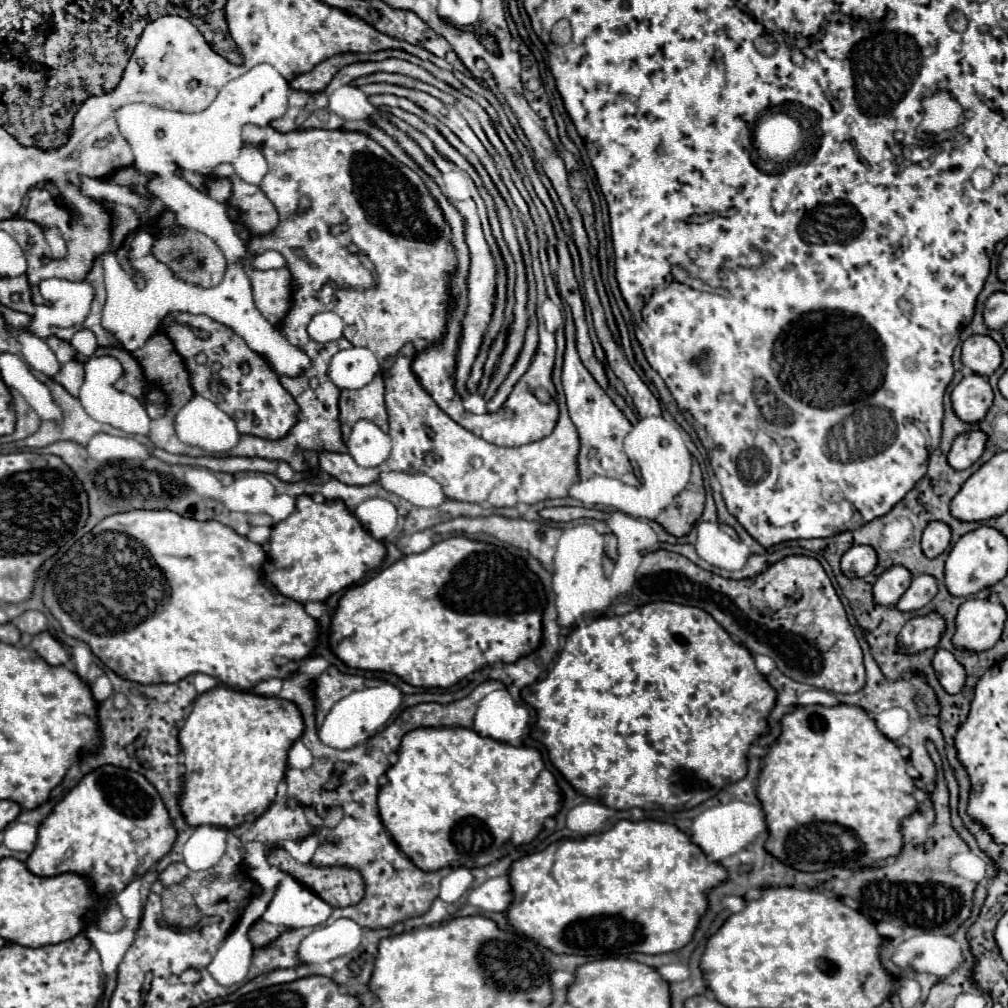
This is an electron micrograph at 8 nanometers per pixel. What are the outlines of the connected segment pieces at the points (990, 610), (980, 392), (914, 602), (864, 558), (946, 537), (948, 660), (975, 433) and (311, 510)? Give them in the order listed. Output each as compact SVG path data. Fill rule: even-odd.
M966 600L956 614L956 630L952 642L966 652L990 650L1004 630L1006 610L1002 604L988 600Z
M970 374L952 390L950 400L956 416L966 424L978 424L992 406L992 388L986 378Z
M922 574L918 578L912 580L910 588L902 594L902 598L896 602L896 608L900 612L912 612L918 610L922 606L926 606L934 596L936 596L938 588L936 588L936 580L928 574Z
M852 546L842 558L840 558L840 570L846 574L846 578L862 578L870 574L878 564L876 552L870 546Z
M930 522L922 534L922 552L926 558L940 556L950 544L950 528L942 522Z
M936 650L934 658L932 658L932 668L936 670L940 684L948 694L958 694L962 690L962 686L966 682L966 672L956 662L952 652Z
M970 430L960 434L948 452L948 464L954 470L970 468L982 456L984 444L986 444L986 434L980 430Z
M310 496L296 498L296 510L272 526L266 546L270 562L262 566L264 578L286 598L300 604L322 602L328 596L356 584L368 570L382 564L386 550L348 512L344 502L314 502Z

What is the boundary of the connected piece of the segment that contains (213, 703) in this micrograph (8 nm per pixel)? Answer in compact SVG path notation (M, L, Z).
M214 688L200 694L178 732L178 742L184 754L186 772L182 776L182 792L178 798L184 822L190 826L222 826L232 830L240 822L254 822L274 802L278 784L286 774L286 756L290 746L300 738L304 720L298 708L282 698L266 698L244 690Z

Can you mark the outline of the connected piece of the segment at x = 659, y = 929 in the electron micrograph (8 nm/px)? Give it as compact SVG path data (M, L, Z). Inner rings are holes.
M618 820L606 832L564 838L548 848L512 862L508 880L512 902L506 910L510 926L554 954L620 958L632 952L664 954L690 942L700 916L706 912L704 890L726 880L726 870L708 862L698 846L672 824Z

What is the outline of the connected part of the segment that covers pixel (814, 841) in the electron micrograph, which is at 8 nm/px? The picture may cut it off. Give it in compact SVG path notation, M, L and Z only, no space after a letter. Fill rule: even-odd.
M838 704L838 706L796 706L790 714L782 716L780 722L780 736L776 738L776 742L772 746L768 746L766 756L764 756L764 766L762 772L758 776L758 790L756 796L760 800L762 810L766 810L766 824L768 824L768 840L766 840L766 852L774 854L774 858L778 858L780 862L786 862L786 866L800 870L800 872L822 872L826 868L840 868L840 866L848 866L848 868L858 868L858 866L868 866L874 864L878 860L886 860L890 856L896 856L904 844L900 832L898 832L898 824L902 818L910 816L916 812L918 802L914 800L912 792L914 792L914 778L908 774L908 760L902 758L900 748L888 740L886 736L882 736L874 724L874 720L858 706L848 706L848 704Z

